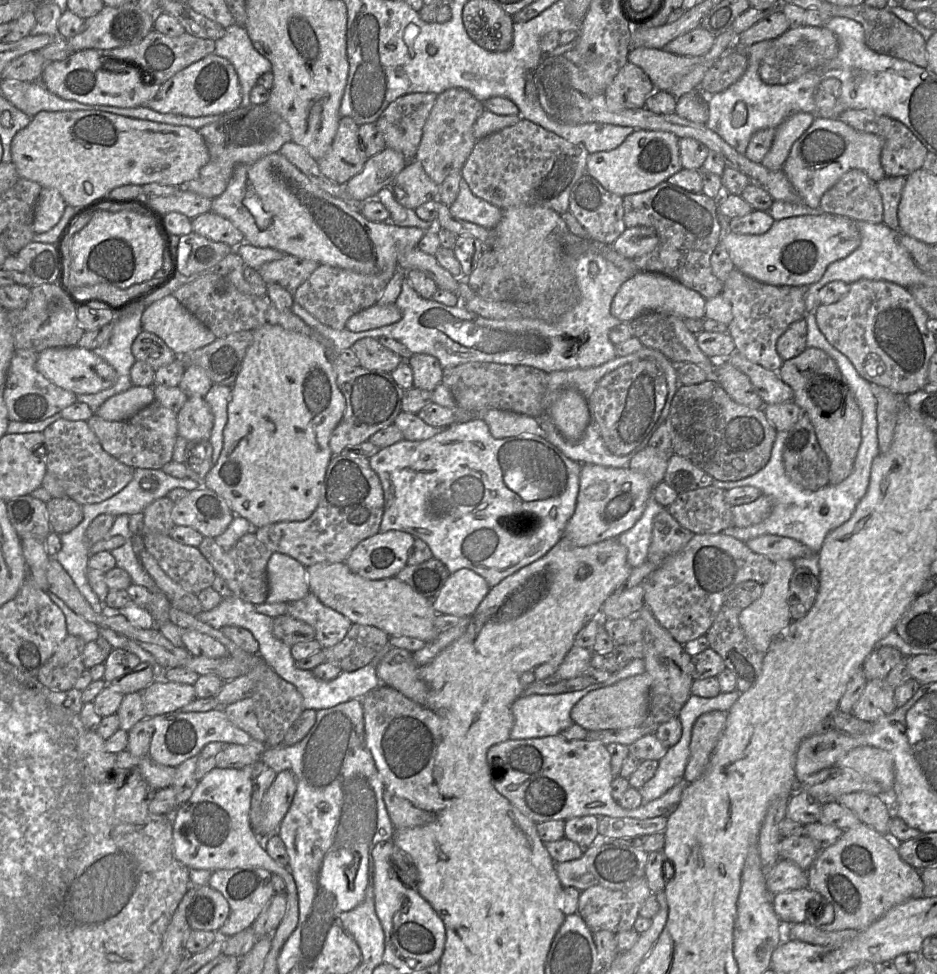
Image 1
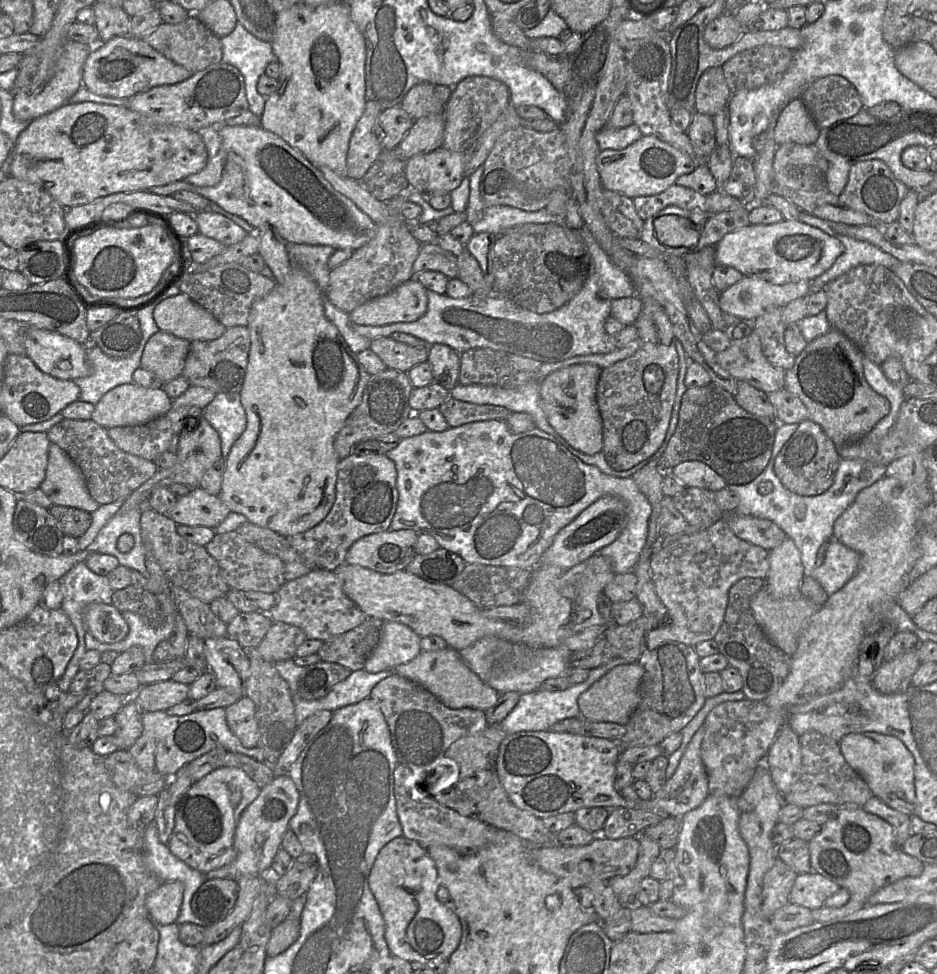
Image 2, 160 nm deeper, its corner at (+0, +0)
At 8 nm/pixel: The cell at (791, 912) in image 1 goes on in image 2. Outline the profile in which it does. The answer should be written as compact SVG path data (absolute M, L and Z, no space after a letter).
M816 872L797 876L789 894L789 903L815 910L823 907L824 902L832 897L841 887Z

